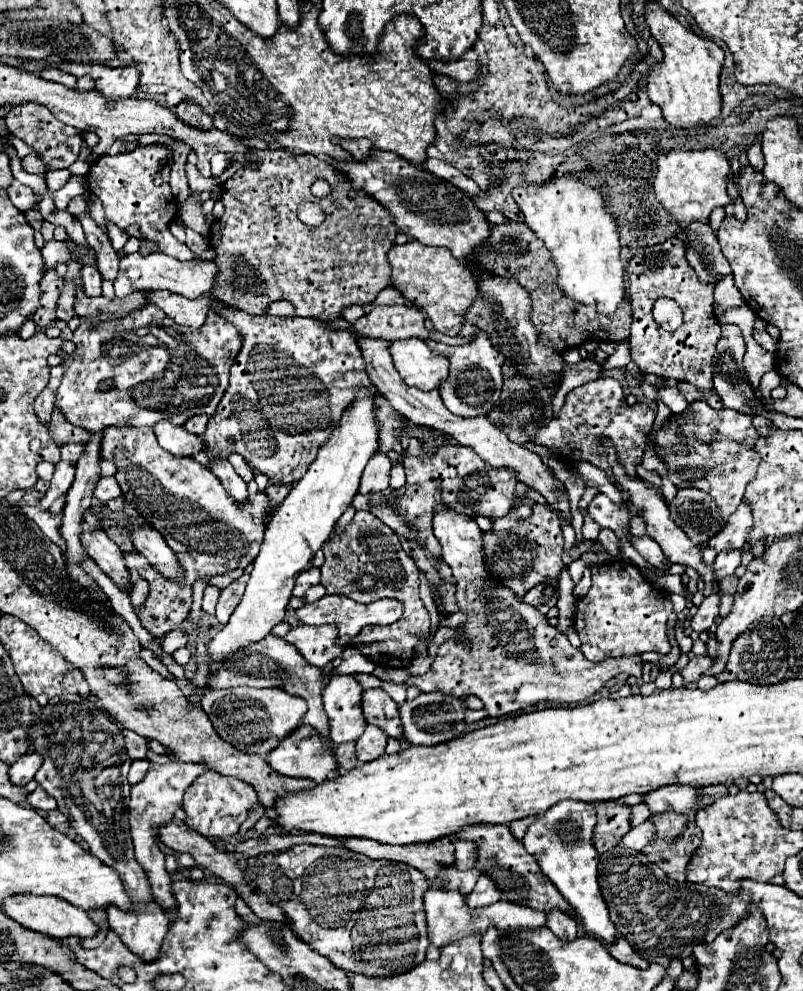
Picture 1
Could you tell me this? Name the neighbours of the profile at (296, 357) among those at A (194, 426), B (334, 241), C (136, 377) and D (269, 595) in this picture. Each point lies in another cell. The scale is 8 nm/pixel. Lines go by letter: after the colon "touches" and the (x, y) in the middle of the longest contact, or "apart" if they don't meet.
A: touches (205, 427)
B: touches (240, 309)
C: touches (234, 356)
D: touches (338, 425)

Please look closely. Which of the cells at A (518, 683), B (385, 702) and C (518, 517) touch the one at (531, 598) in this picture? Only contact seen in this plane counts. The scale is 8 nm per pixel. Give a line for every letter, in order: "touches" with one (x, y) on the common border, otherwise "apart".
A: touches (534, 607)
B: apart
C: touches (538, 583)

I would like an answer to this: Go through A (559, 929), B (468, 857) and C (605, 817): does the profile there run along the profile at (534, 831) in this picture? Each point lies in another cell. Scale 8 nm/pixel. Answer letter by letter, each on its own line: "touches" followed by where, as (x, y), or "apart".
A: touches (577, 923)
B: apart
C: touches (593, 829)

